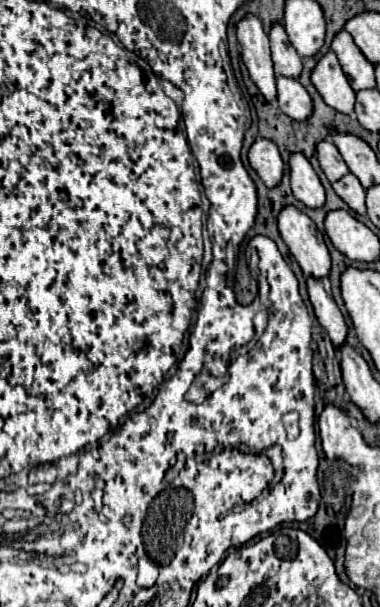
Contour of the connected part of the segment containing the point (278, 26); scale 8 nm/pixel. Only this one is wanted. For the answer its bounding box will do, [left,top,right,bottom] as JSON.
[268,21,302,77]

